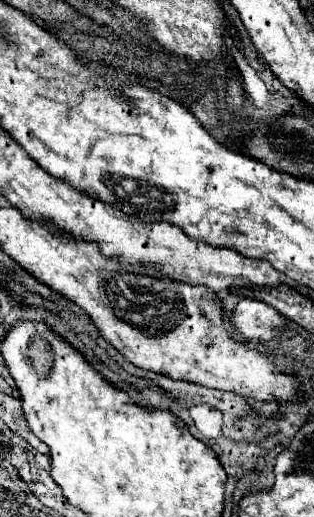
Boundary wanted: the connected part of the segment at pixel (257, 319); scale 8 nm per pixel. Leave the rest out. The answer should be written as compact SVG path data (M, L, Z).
M242 299L230 315L230 323L246 339L272 339L282 333L284 317L264 301Z

